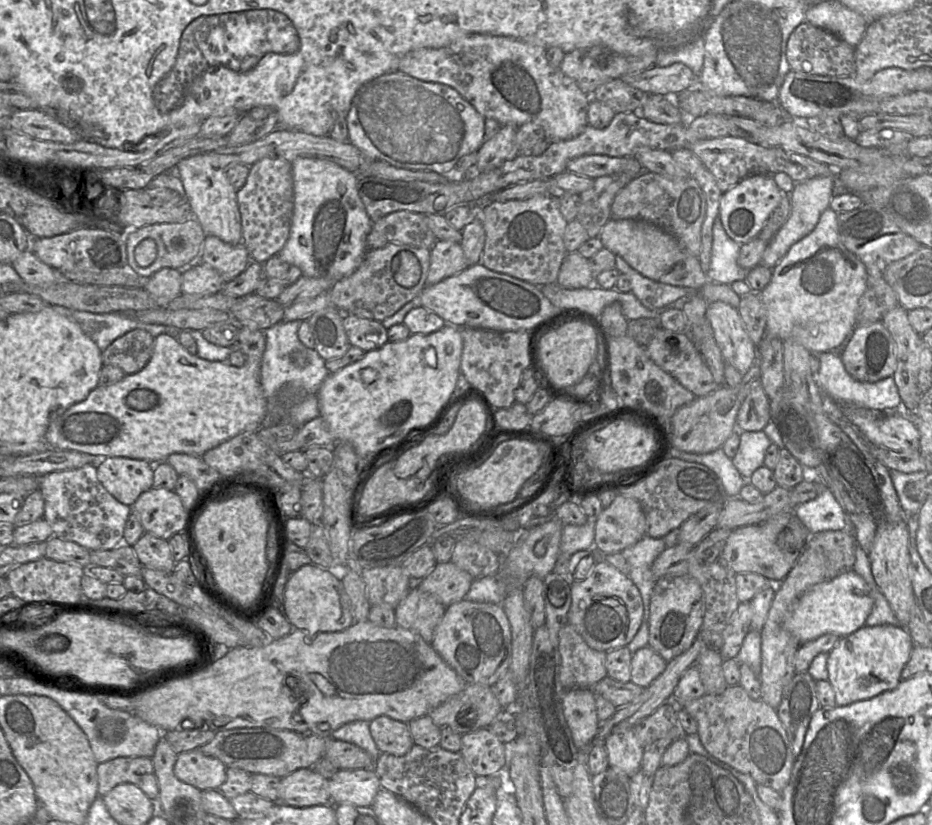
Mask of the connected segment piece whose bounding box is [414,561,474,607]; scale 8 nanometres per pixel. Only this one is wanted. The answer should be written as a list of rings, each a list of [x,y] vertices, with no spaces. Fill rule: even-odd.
[[[453,562],[437,563],[421,581],[414,582],[419,589],[437,597],[444,606],[463,600],[474,579]]]

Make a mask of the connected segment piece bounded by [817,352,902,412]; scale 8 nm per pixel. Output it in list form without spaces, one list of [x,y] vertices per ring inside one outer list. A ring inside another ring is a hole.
[[[837,352],[818,354],[820,365],[817,372],[817,383],[822,393],[838,404],[853,404],[870,409],[874,412],[892,412],[902,409],[902,401],[893,376],[878,382],[861,382],[854,379],[846,371],[842,358]]]

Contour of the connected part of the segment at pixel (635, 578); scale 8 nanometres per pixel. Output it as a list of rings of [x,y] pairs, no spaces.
[[[644,536],[631,547],[621,551],[629,565],[629,578],[638,588],[643,602],[643,610],[650,607],[655,579],[652,564],[660,553],[666,549],[663,538]]]

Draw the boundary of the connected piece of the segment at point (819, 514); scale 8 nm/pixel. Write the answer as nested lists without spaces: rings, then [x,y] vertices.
[[[827,487],[814,499],[797,505],[794,514],[811,535],[829,530],[849,530],[853,533],[851,522],[847,520],[844,510]]]

